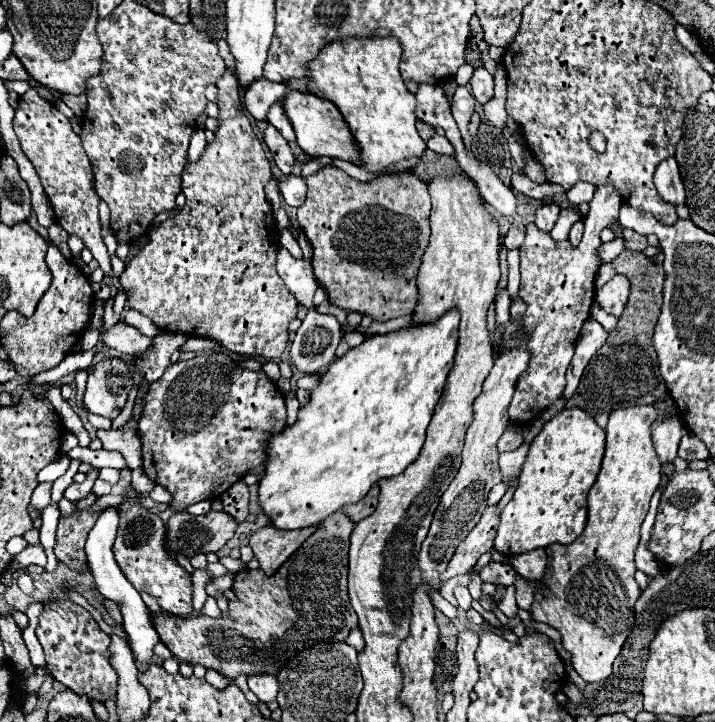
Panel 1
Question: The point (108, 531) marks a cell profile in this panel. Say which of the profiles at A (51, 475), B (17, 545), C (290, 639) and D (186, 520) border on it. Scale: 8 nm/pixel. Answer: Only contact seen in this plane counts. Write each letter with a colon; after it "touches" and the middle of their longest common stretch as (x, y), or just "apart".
A: apart
B: apart
C: touches (155, 627)
D: apart

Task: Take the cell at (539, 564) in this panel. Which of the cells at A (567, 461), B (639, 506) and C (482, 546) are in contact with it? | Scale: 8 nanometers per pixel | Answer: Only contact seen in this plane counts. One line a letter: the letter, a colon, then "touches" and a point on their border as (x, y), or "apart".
A: touches (527, 551)
B: touches (547, 564)
C: apart

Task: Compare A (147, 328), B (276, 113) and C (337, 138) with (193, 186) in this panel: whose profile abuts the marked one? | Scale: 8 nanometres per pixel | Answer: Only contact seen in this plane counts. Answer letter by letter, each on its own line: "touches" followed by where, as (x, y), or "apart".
A: touches (146, 317)
B: apart
C: apart

